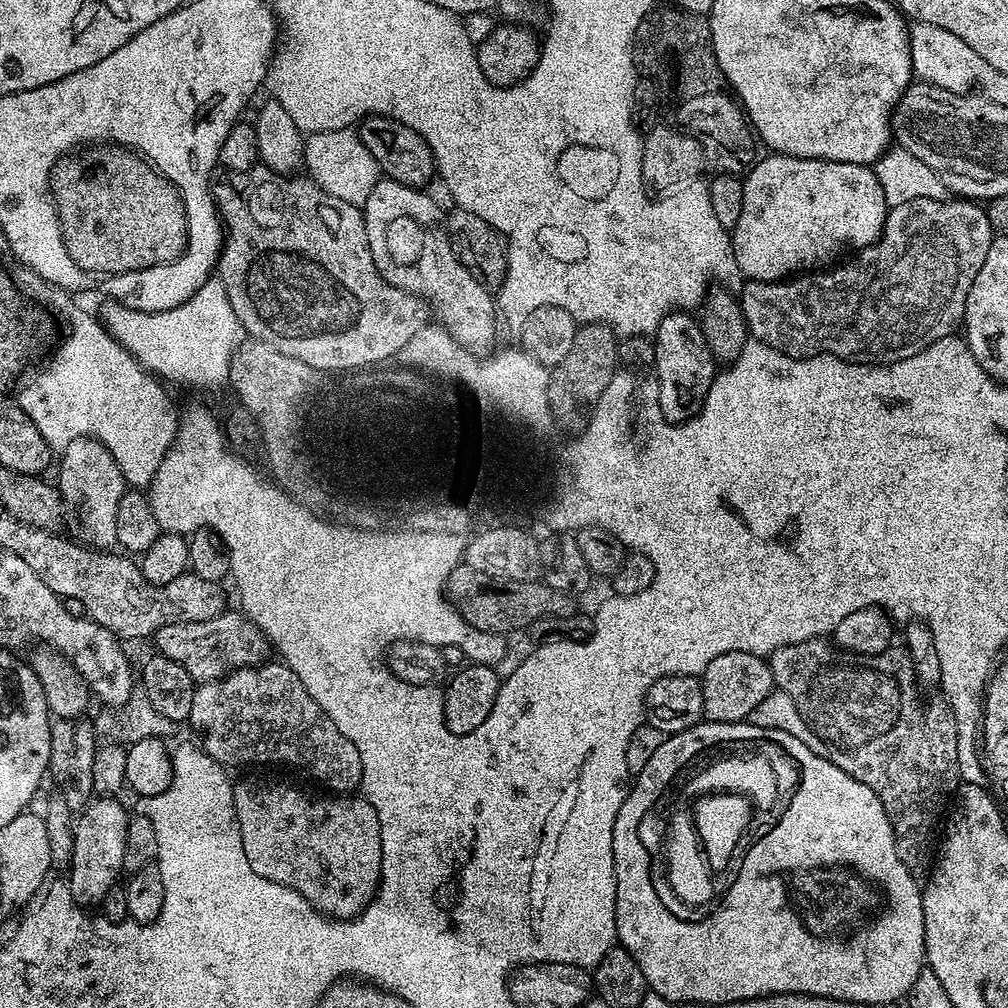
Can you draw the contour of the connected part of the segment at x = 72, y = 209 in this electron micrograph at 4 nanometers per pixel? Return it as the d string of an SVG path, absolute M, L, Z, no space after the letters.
M104 142L61 156L52 168L50 199L56 205L56 217L66 250L83 272L133 272L170 264L183 254L188 241L184 204L176 187L143 156L119 144Z

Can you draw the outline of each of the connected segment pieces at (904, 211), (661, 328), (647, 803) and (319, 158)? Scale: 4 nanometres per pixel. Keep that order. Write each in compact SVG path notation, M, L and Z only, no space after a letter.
M916 198L914 202L902 202L902 206L889 208L883 234L869 248L863 248L851 258L845 259L843 261L845 264L841 268L832 266L827 270L812 270L807 274L797 274L791 278L771 282L748 280L745 283L745 288L738 292L740 309L744 312L749 333L755 339L768 344L771 348L777 348L779 352L787 356L803 358L823 354L850 360L854 364L897 364L899 360L905 360L926 350L926 346L938 342L938 338L953 335L957 331L958 325L964 319L964 307L966 298L970 294L970 286L974 282L974 278L978 278L978 270L982 270L982 262L986 262L986 254L990 254L993 239L993 226L988 220L987 211L979 203L967 198L945 198L942 200Z
M687 311L672 312L664 316L662 322L656 327L654 333L656 359L654 361L654 373L656 381L661 388L661 410L664 418L674 423L682 423L700 413L700 405L703 404L706 394L710 390L713 380L718 375L716 359L710 354L710 346L700 329L700 321L695 315Z
M705 719L699 724L690 726L681 732L673 732L665 735L662 746L646 762L641 772L635 773L631 781L628 797L622 802L618 810L618 818L614 822L614 874L616 875L616 938L619 947L626 949L630 958L638 962L642 974L646 978L649 989L669 1000L673 1005L679 1004L720 1004L726 1006L730 1002L739 1000L756 1000L759 996L781 996L782 994L802 994L803 996L821 996L822 998L834 998L846 1002L858 1002L862 1006L868 1004L892 1004L911 993L914 982L918 982L918 974L925 971L926 961L924 958L924 915L922 914L922 891L917 877L906 870L906 866L898 858L896 849L896 836L892 832L892 823L888 821L886 810L870 790L862 782L850 778L846 770L834 766L834 762L827 755L815 752L812 744L802 742L794 738L794 734L785 734L782 730L766 730L766 726L754 726L747 722L714 722Z
M352 128L311 133L304 142L303 167L311 180L322 186L322 190L326 190L326 194L334 194L334 198L342 198L342 202L350 202L357 206L363 205L370 190L374 190L374 186L382 179L380 163L376 161L374 154L370 154L370 150L366 150L366 146L362 146L359 135Z

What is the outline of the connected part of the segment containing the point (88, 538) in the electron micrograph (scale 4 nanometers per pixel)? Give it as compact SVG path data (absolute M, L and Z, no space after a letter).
M80 436L70 446L59 453L60 481L58 487L65 505L76 511L85 545L96 550L108 550L116 544L116 523L118 522L118 502L122 502L126 491L126 481L122 470L114 462L110 450L100 440L91 436Z

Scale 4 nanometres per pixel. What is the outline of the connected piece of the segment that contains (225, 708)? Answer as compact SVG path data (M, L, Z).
M265 662L254 668L236 668L219 680L206 680L196 684L192 709L187 723L200 732L199 743L211 760L221 766L228 764L289 764L301 768L308 776L321 780L332 794L352 794L361 787L362 760L354 742L350 742L334 726L334 722L310 698L306 686L283 662Z

